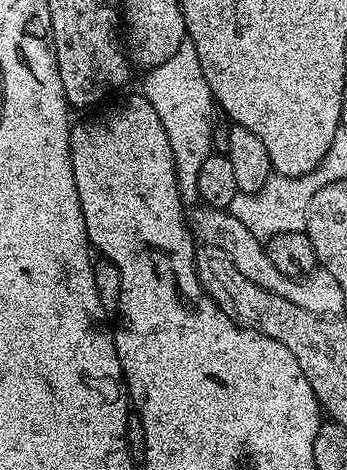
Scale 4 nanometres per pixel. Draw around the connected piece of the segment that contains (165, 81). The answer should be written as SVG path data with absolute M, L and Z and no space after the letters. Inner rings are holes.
M185 39L177 46L177 54L169 62L150 69L143 80L141 95L157 110L165 134L169 134L169 146L173 146L173 162L177 174L177 186L184 205L191 206L199 200L197 177L205 158L212 155L211 115L217 112L217 105L205 82L205 73L201 71L201 62L191 40Z

